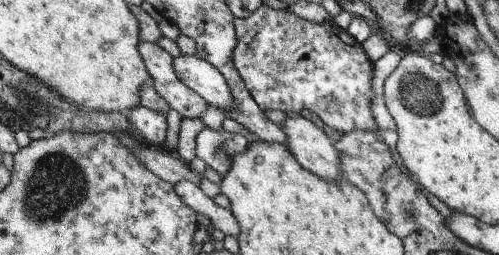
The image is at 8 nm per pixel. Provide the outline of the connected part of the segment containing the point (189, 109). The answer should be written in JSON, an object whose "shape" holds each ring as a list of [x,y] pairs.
{"shape":[[[141,41],[139,53],[151,75],[151,86],[182,119],[201,119],[207,109],[205,99],[181,83],[173,68],[173,57],[157,43]]]}

